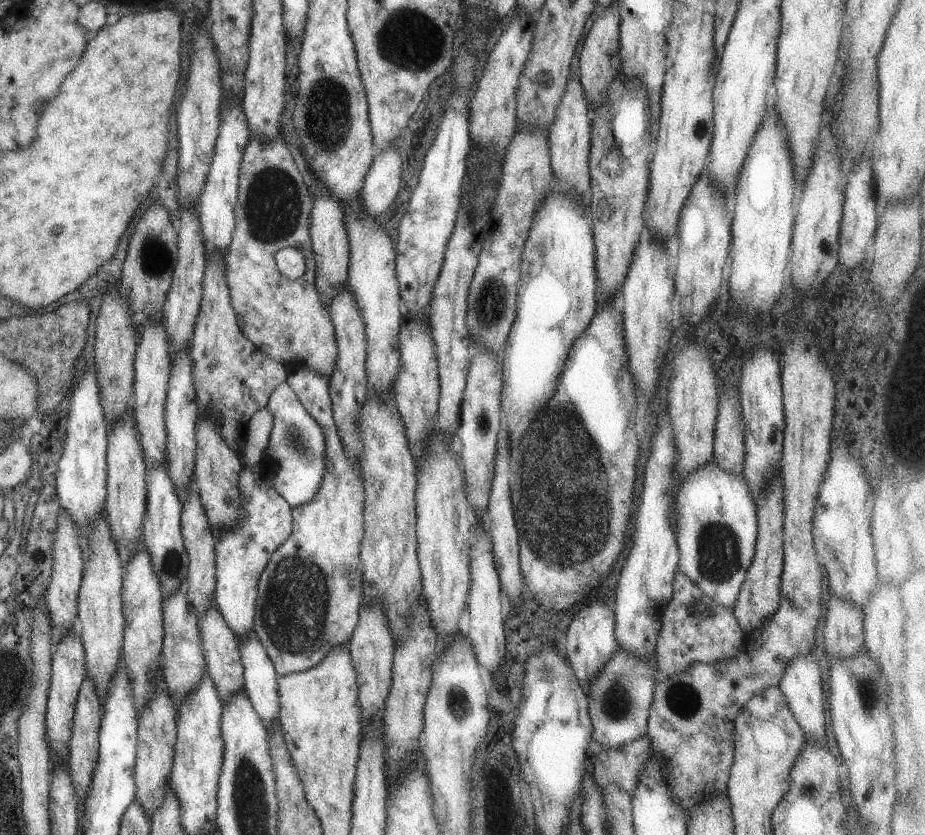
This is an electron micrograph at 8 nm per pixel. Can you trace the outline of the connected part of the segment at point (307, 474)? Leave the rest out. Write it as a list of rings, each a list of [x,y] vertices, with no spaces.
[[[286,382],[278,384],[271,391],[264,407],[272,416],[272,427],[264,450],[264,458],[273,468],[271,484],[277,494],[294,509],[296,506],[307,504],[315,496],[324,477],[324,434]]]

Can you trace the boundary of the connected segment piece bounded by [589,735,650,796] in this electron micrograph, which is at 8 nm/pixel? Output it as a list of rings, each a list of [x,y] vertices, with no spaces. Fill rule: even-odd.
[[[646,735],[627,741],[622,747],[601,750],[592,762],[589,777],[600,788],[613,783],[631,796],[649,750],[650,742]]]

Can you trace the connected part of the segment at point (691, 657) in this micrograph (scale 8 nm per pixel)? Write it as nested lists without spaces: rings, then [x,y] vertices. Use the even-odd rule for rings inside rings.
[[[679,570],[672,580],[672,597],[662,614],[660,631],[654,646],[654,682],[685,672],[693,663],[720,663],[740,654],[743,632],[732,609],[716,603]]]

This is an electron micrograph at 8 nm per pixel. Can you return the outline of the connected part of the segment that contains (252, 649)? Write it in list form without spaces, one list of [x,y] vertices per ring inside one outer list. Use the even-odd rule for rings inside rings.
[[[253,632],[239,640],[243,667],[243,692],[250,700],[253,710],[267,729],[277,720],[279,701],[277,676],[261,641]]]

